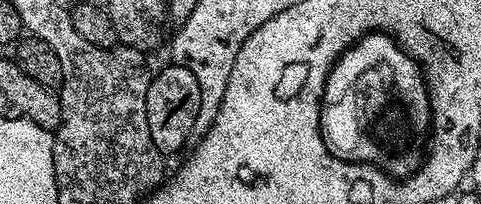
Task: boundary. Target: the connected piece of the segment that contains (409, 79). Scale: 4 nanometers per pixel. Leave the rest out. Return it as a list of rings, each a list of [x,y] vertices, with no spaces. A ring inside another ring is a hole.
[[[369,32],[355,41],[332,66],[319,109],[320,132],[323,136],[329,136],[333,142],[328,147],[330,151],[335,146],[347,148],[349,138],[351,144],[357,146],[357,134],[341,134],[345,130],[343,112],[347,112],[347,118],[353,118],[353,124],[359,124],[363,116],[363,92],[367,98],[365,104],[369,100],[379,100],[379,104],[371,104],[371,108],[383,108],[383,116],[391,116],[390,175],[396,178],[412,176],[425,159],[425,145],[429,140],[431,126],[431,101],[423,69],[404,48],[399,47],[396,40],[382,32]]]

